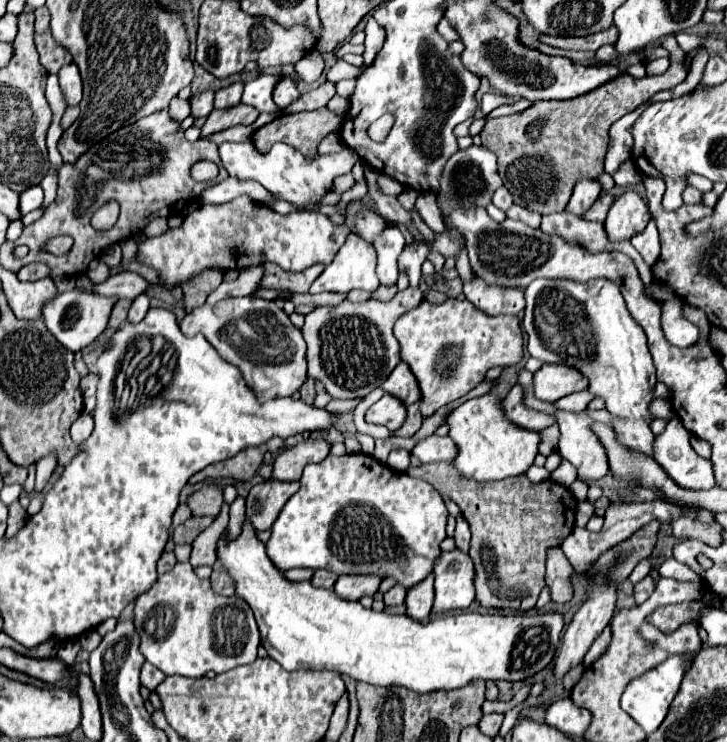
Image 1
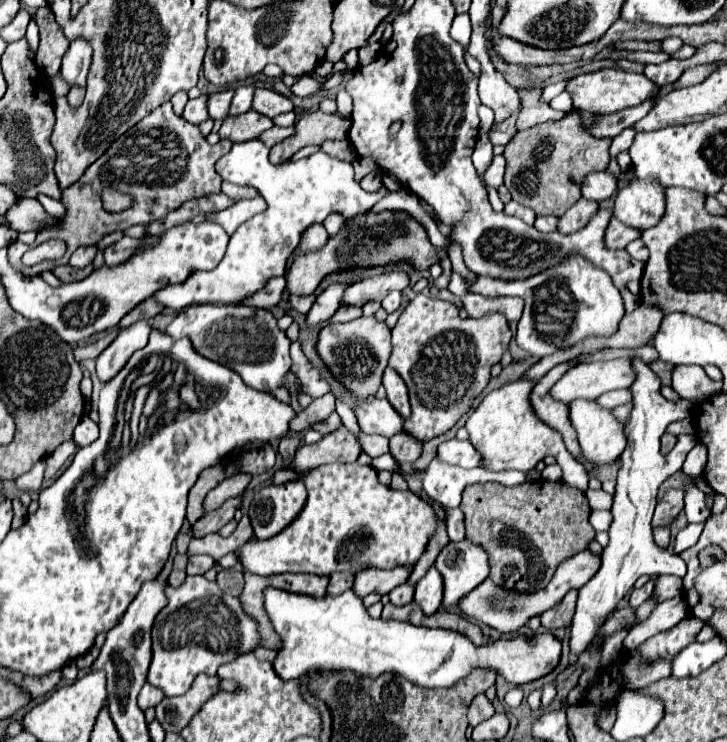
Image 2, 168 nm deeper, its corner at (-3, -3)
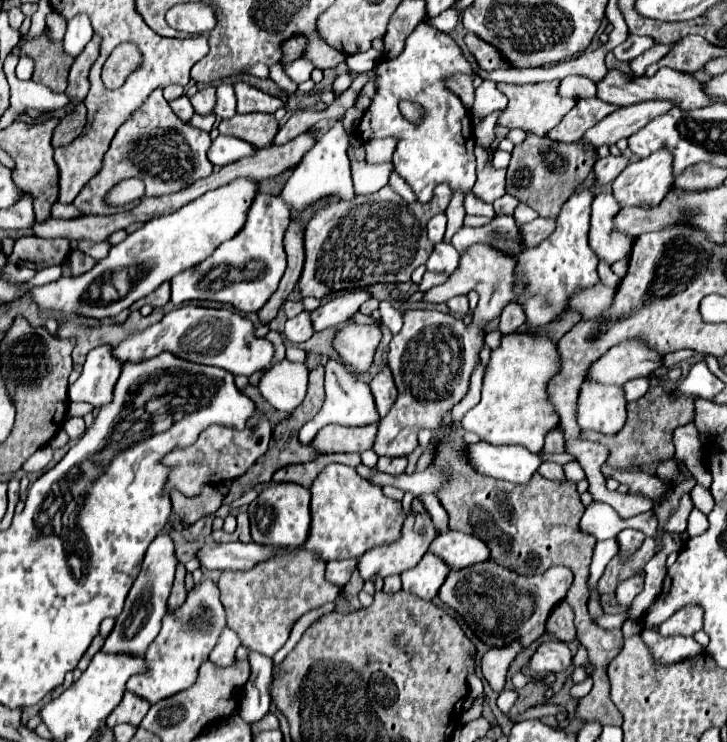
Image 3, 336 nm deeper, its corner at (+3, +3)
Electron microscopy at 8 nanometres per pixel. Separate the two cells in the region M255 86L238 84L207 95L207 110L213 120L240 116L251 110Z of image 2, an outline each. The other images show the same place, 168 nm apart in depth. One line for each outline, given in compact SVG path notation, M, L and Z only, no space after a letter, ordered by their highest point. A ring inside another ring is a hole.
M238 84L234 86L235 92L232 97L232 103L230 104L230 117L240 116L245 114L248 110L251 110L253 94L255 93L255 86Z
M228 86L228 88L222 88L221 91L207 95L206 106L209 118L219 120L228 117L234 92L234 86Z

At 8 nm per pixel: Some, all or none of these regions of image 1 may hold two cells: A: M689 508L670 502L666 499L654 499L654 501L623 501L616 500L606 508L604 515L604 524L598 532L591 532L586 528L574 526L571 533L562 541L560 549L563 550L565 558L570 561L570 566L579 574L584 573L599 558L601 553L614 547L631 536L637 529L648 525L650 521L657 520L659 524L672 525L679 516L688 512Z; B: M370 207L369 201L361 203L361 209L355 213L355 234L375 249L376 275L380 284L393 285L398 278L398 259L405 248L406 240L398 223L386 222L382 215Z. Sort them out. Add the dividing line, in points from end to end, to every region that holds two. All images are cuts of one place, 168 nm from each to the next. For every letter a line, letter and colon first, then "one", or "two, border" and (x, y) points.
A: one
B: one

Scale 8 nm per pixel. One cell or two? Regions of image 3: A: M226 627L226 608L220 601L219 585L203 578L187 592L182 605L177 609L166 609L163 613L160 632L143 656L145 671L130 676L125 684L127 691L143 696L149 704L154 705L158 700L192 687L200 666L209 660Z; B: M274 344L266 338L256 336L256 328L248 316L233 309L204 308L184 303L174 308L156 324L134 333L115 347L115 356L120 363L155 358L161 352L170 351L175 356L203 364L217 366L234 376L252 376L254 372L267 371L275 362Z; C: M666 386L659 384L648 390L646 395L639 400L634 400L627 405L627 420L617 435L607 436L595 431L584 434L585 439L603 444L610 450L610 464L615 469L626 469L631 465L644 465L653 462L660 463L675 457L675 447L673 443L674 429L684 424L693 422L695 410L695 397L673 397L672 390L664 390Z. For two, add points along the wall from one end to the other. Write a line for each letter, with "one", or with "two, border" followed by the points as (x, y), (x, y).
A: one
B: one
C: one

